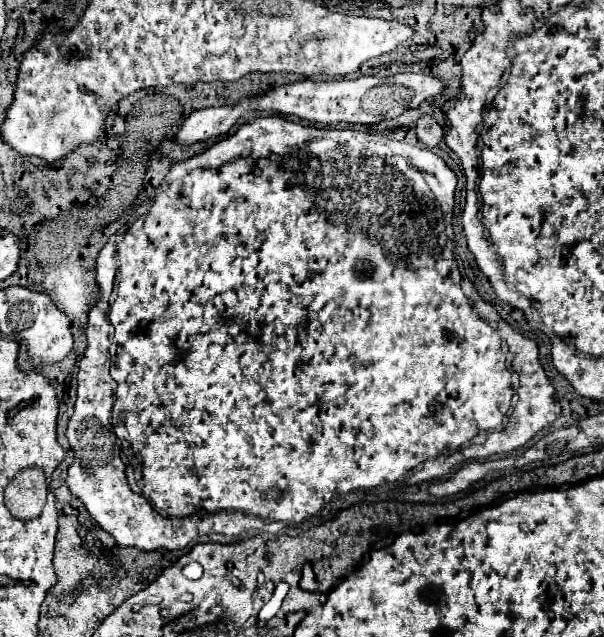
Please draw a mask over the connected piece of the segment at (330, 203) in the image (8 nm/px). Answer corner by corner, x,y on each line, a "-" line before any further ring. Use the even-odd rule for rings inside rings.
280,115
258,117
256,121
242,125
234,135
212,145
202,155
196,155
190,161
182,163
180,167
184,169
184,173
196,170
170,183
164,193
154,199
150,211
138,221
134,221
134,225
126,231
126,237
118,243
118,247
116,237
110,237
96,259
96,283
100,295
88,315
88,345
78,363
78,399
66,431
68,443
74,449
74,463
68,467
66,483
70,491
86,505
92,519
96,519
100,527
118,541
118,545
138,547
144,551
160,547
176,551
184,549
194,537
211,533
238,537
250,531
250,515
244,513
262,517
264,533
298,535
334,519
342,509
348,509
354,503
376,501
378,489
370,487
378,487
390,481
404,483
406,477
418,473
424,467
424,461
434,461
434,457
450,457
454,453
478,453
478,459
486,459
490,455
520,449
540,429
548,427
562,411
560,403
556,401
556,391
538,361
538,345
532,339
516,333
496,313
496,309
478,295
470,280
465,279
462,282
454,251
452,247
448,247
442,203
434,195
434,185
438,187
436,191
446,191
446,187
450,185
448,199
454,197
456,175
446,165
446,161
434,155
430,149
388,139
378,131
360,129
326,129
324,137
328,139
328,143
326,151
322,151
322,157
316,157
312,153
278,156
286,155
312,139
318,139
320,135
320,129
304,127
-
118,265
118,293
114,305
110,307
108,301
114,289
-
489,323
498,323
498,327
493,328
-
142,495
159,513
152,509
148,501
144,501

